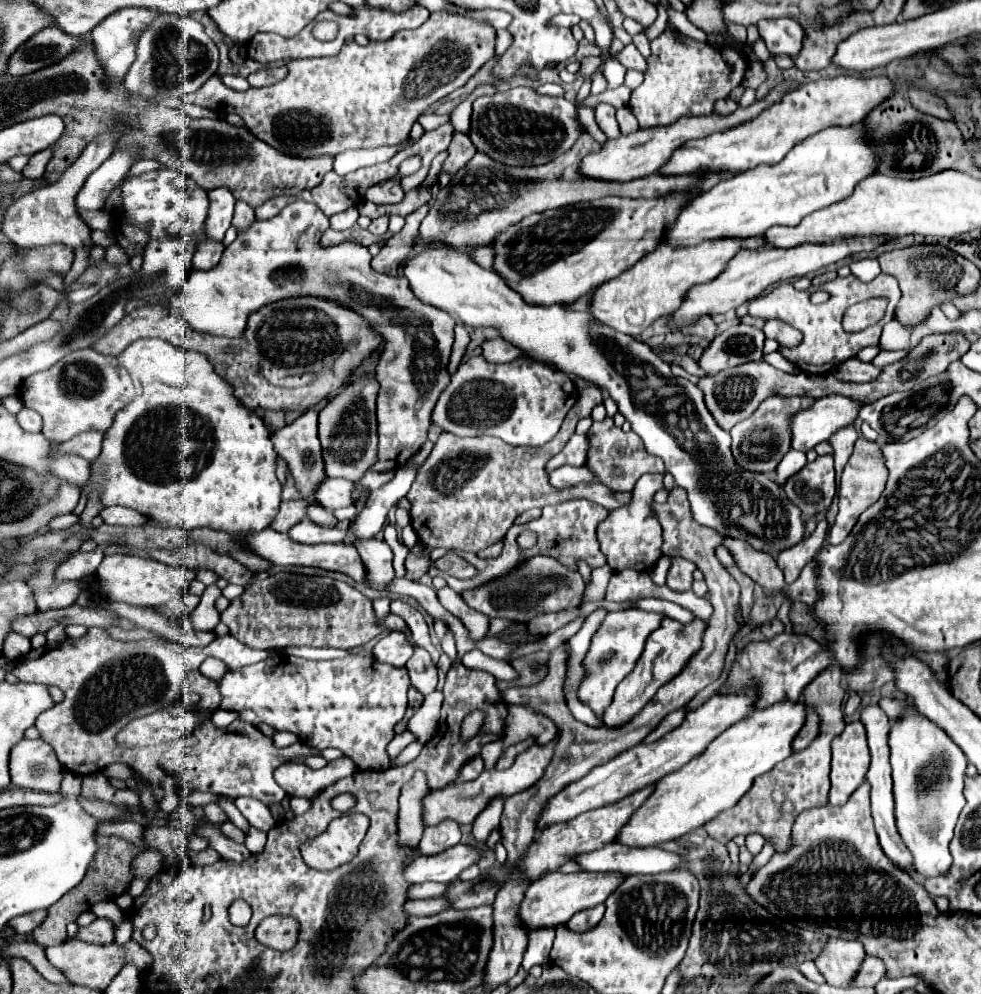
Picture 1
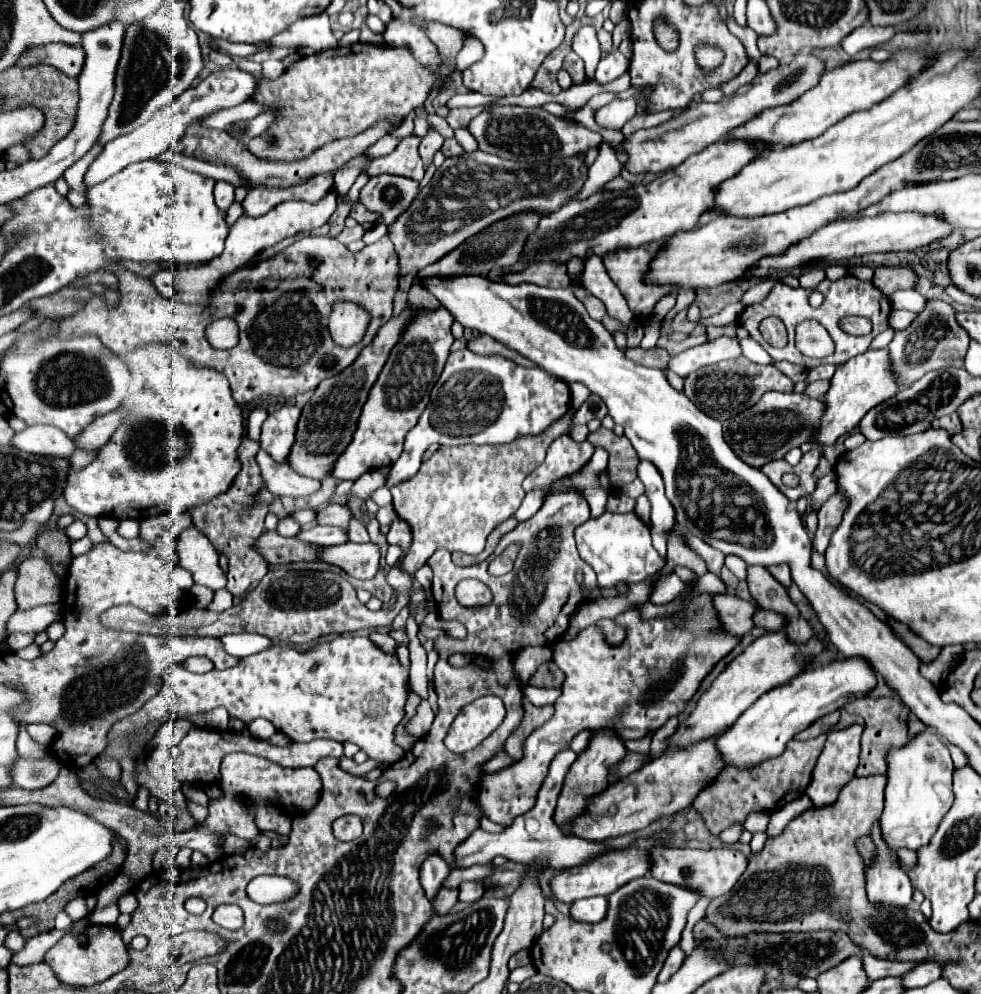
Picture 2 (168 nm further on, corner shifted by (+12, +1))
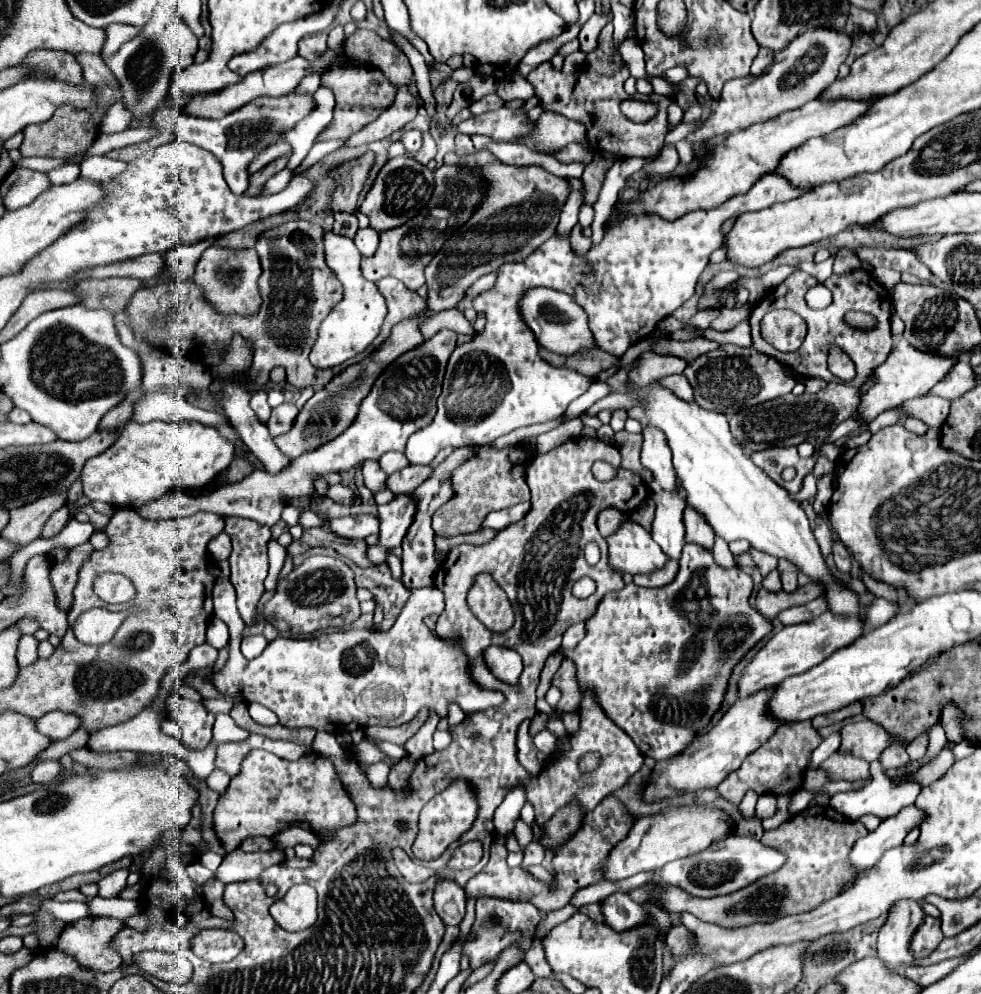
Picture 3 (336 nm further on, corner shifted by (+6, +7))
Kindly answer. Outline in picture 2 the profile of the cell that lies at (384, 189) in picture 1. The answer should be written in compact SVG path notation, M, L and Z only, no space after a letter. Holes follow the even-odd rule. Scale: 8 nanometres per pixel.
M380 174L368 180L360 190L360 204L370 212L378 212L382 224L392 224L416 198L418 182L402 176Z

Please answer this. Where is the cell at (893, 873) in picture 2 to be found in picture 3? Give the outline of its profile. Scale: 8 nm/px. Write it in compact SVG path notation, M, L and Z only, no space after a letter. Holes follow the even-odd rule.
M900 900L892 906L886 924L878 936L878 958L894 972L902 974L904 968L912 966L910 942L914 932L924 920L924 912L914 900Z

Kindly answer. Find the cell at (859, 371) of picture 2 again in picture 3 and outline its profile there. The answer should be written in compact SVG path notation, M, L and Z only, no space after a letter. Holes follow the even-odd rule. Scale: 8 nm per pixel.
M900 338L898 346L890 352L886 362L878 368L878 374L874 374L874 378L864 386L858 412L864 414L866 422L870 422L874 416L878 416L880 412L888 408L894 408L896 404L902 404L910 398L926 396L940 380L944 380L944 376L948 376L948 372L952 370L952 364L956 364L956 358L936 356L936 352L920 352L918 348L912 348L908 340Z

